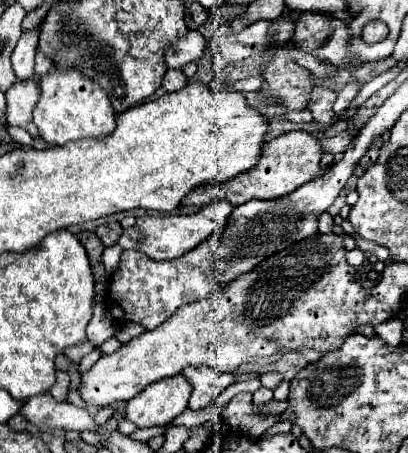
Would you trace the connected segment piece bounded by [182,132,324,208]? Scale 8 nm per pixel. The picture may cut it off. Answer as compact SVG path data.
M306 132L282 134L280 138L270 140L270 142L264 144L260 162L252 170L248 170L244 174L238 174L236 178L224 182L222 186L214 186L214 188L200 186L196 192L190 192L188 198L184 198L182 206L204 208L204 206L212 204L218 198L226 198L232 206L240 206L240 204L244 204L244 202L248 202L252 198L258 198L258 200L282 198L284 194L290 194L292 190L304 186L312 178L320 178L324 174L324 168L320 164L322 156L324 156L322 144L312 134L306 134Z

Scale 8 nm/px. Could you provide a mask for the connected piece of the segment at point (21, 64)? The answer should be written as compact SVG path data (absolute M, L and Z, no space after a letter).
M38 28L34 32L22 34L14 52L12 52L12 68L18 80L28 80L34 74L34 54L36 54L36 38Z

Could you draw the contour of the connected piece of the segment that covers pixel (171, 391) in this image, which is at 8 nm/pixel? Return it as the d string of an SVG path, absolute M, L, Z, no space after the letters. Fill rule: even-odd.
M182 374L158 380L128 400L126 418L138 428L168 426L186 410L190 390L192 386Z

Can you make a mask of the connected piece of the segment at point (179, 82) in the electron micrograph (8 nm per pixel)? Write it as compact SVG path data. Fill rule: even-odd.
M168 70L162 78L162 88L166 88L168 92L176 92L186 84L186 76L182 74L182 70Z

